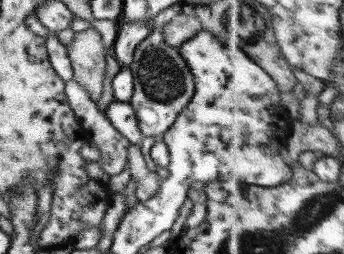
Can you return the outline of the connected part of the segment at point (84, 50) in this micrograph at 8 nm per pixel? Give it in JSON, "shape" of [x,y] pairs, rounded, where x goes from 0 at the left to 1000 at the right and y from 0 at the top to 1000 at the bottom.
{"shape":[[[267,106],[218,126],[206,165],[189,181],[189,201],[212,311],[250,350],[262,394],[279,402],[297,370],[297,315],[308,268],[291,134]]]}

